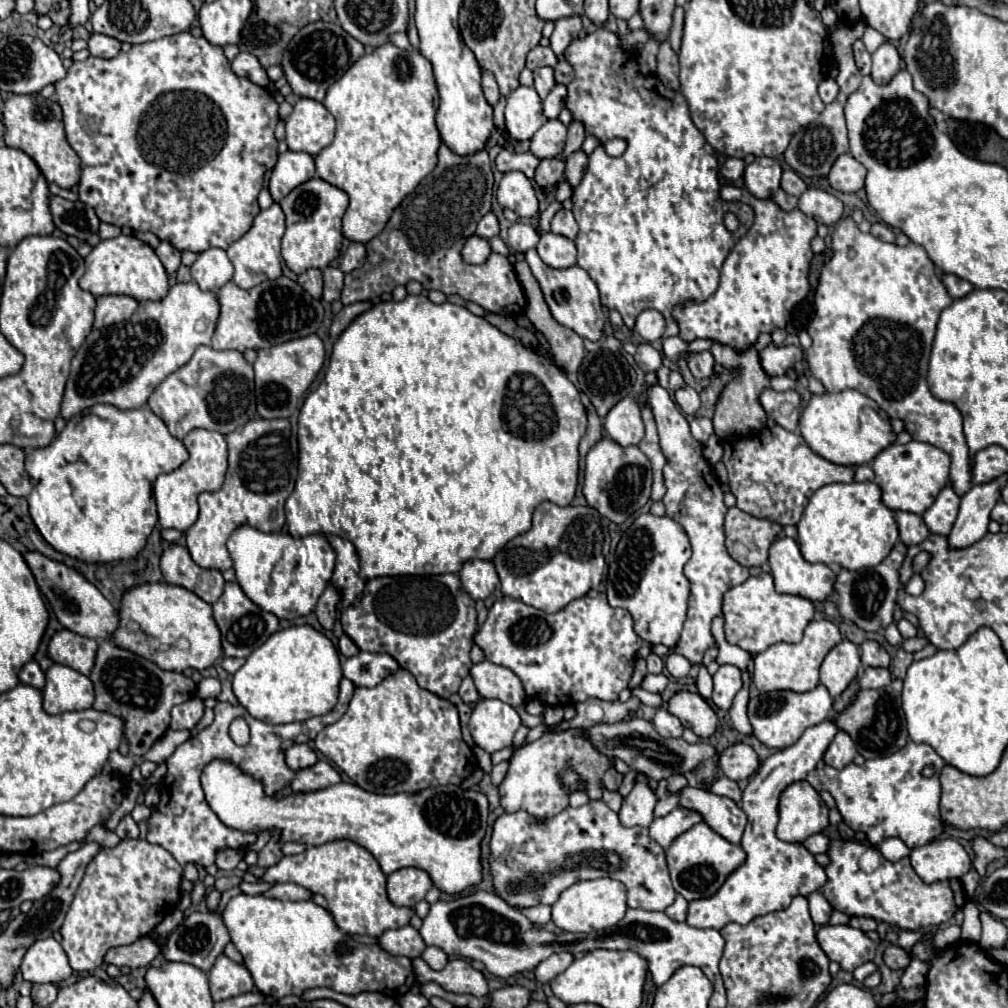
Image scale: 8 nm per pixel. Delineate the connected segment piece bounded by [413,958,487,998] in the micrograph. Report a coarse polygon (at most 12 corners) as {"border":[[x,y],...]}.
{"border":[[421,958],[419,982],[437,982],[447,992],[487,996],[485,976],[463,958],[439,972]]}

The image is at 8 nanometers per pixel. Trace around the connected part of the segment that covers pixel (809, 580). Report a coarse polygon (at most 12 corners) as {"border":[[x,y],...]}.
{"border":[[793,538],[769,548],[779,594],[823,602],[833,596],[835,570],[811,564]]}

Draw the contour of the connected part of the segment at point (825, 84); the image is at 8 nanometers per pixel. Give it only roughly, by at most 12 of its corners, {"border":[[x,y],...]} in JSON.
{"border":[[833,78],[819,84],[823,104],[831,104],[839,92]]}

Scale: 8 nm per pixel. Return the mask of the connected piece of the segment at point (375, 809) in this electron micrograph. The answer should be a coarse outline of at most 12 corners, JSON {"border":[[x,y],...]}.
{"border":[[215,758],[201,788],[235,830],[353,840],[385,874],[481,882],[489,802],[459,786],[265,794]]}

